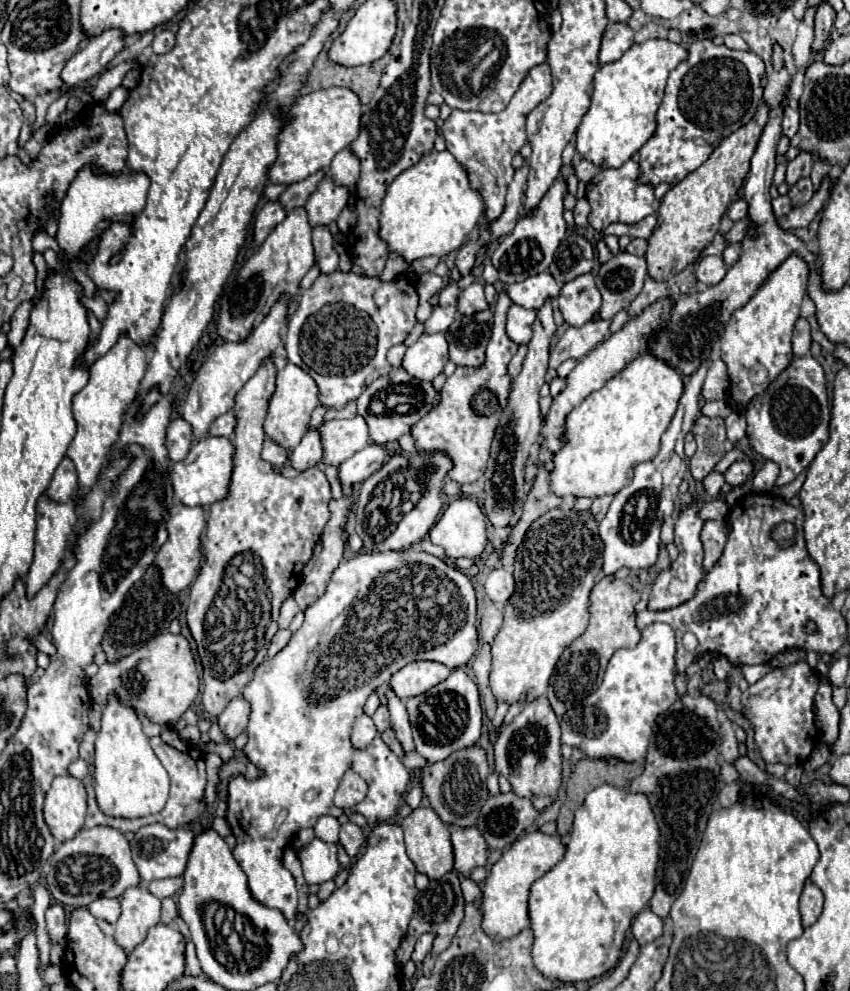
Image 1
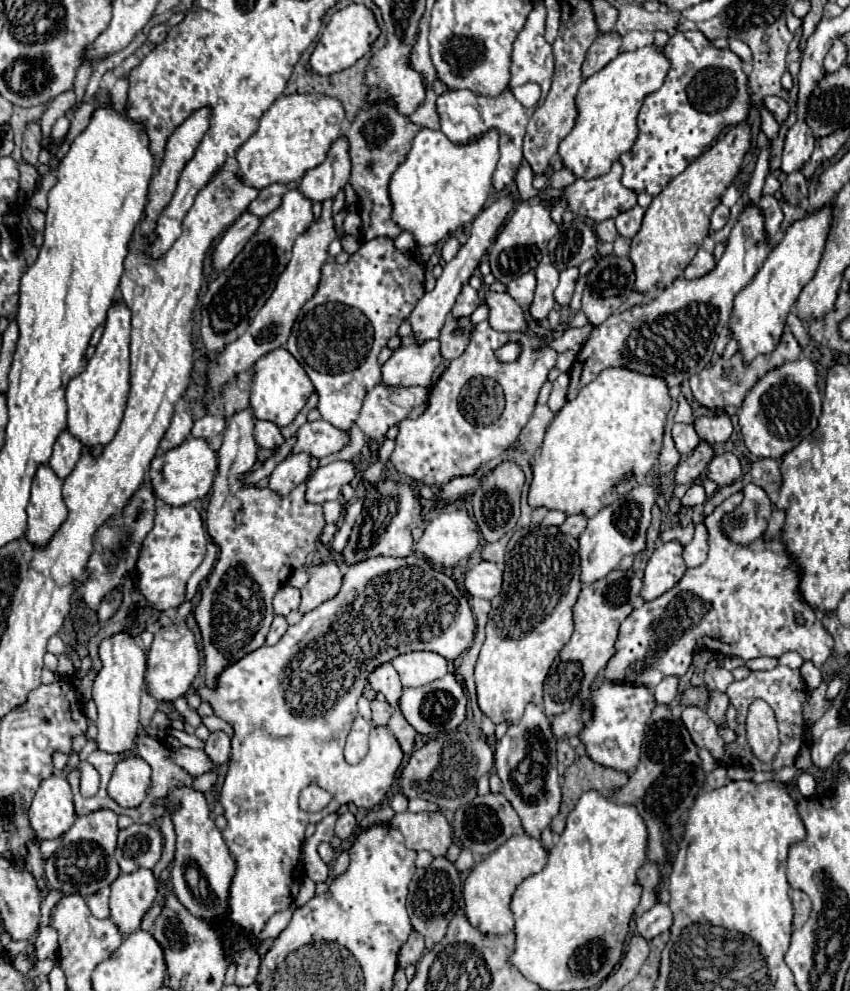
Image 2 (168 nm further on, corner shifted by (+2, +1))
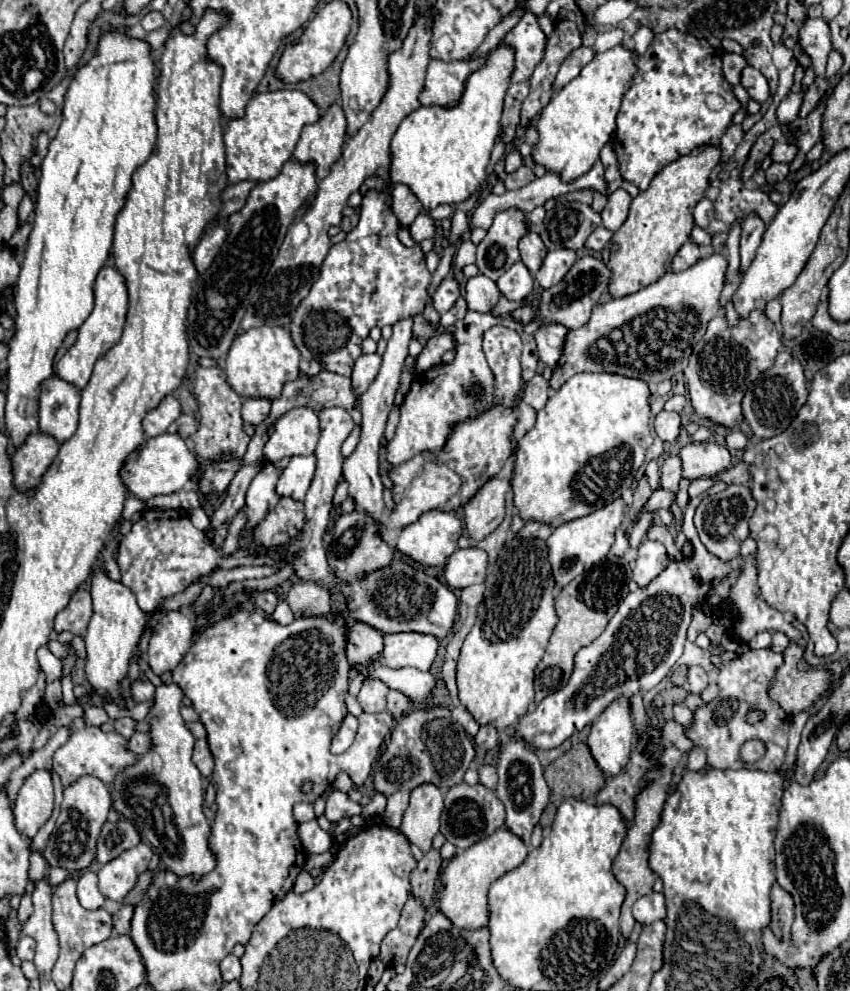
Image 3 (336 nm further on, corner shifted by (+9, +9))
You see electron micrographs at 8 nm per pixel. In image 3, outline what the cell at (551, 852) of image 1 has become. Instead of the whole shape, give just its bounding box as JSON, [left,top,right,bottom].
[439,827,527,929]

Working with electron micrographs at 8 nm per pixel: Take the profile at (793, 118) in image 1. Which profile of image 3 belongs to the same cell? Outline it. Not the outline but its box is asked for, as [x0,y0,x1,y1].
[741,65,769,103]

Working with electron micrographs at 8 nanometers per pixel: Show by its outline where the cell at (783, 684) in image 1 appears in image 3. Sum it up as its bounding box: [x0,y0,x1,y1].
[685,649,789,771]

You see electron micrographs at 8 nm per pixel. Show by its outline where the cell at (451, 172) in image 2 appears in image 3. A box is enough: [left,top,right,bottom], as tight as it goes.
[389,43,515,211]

